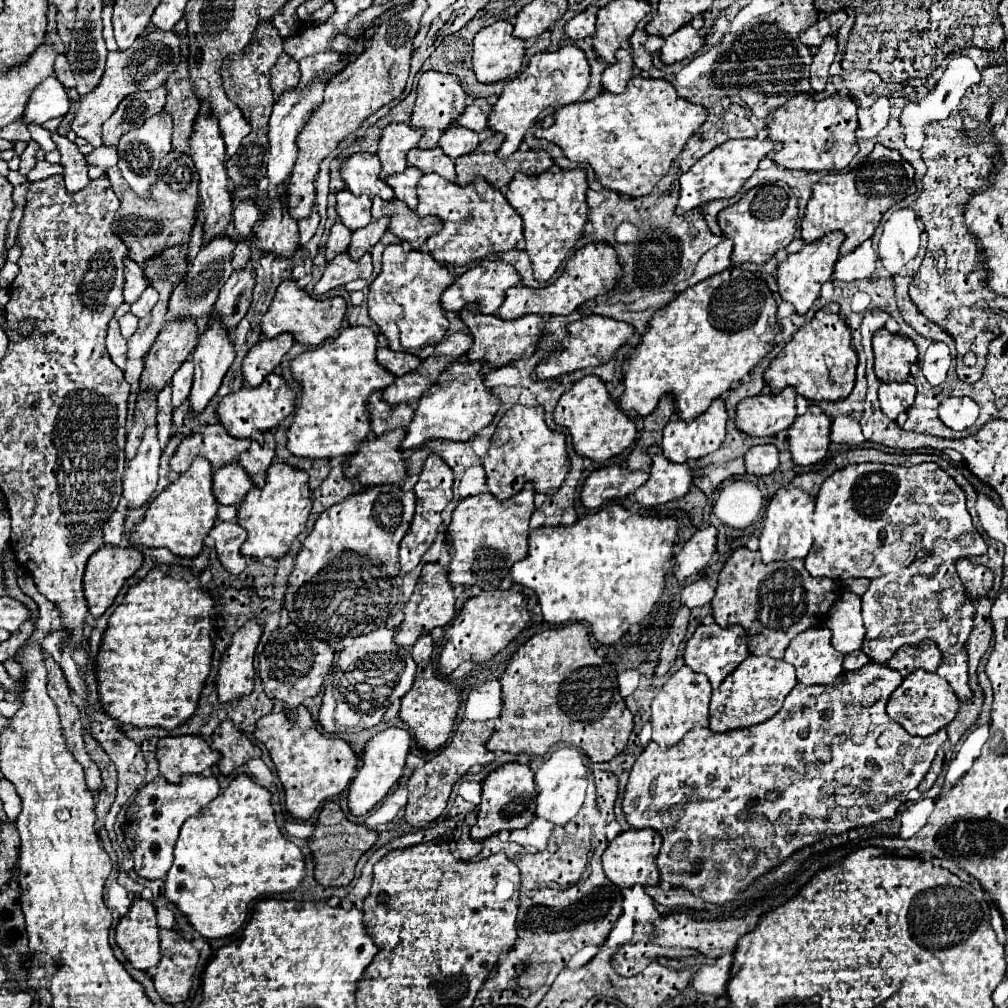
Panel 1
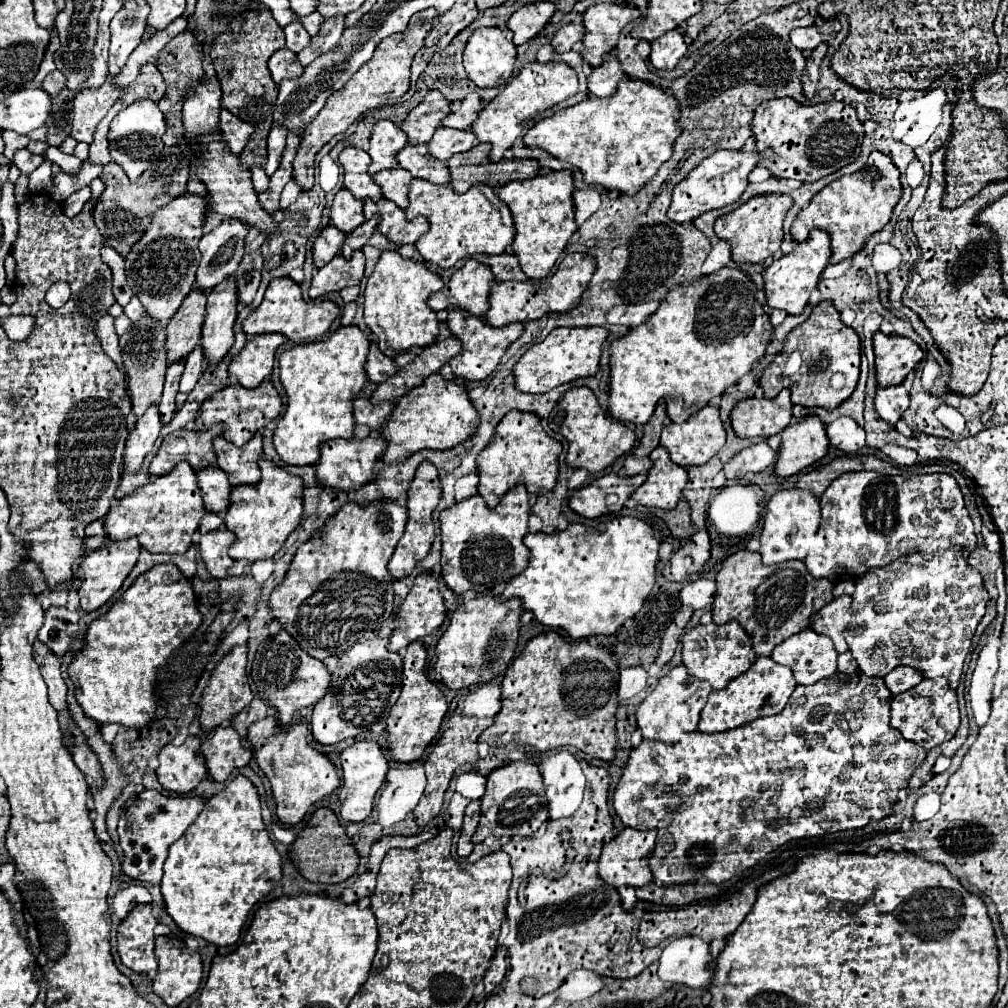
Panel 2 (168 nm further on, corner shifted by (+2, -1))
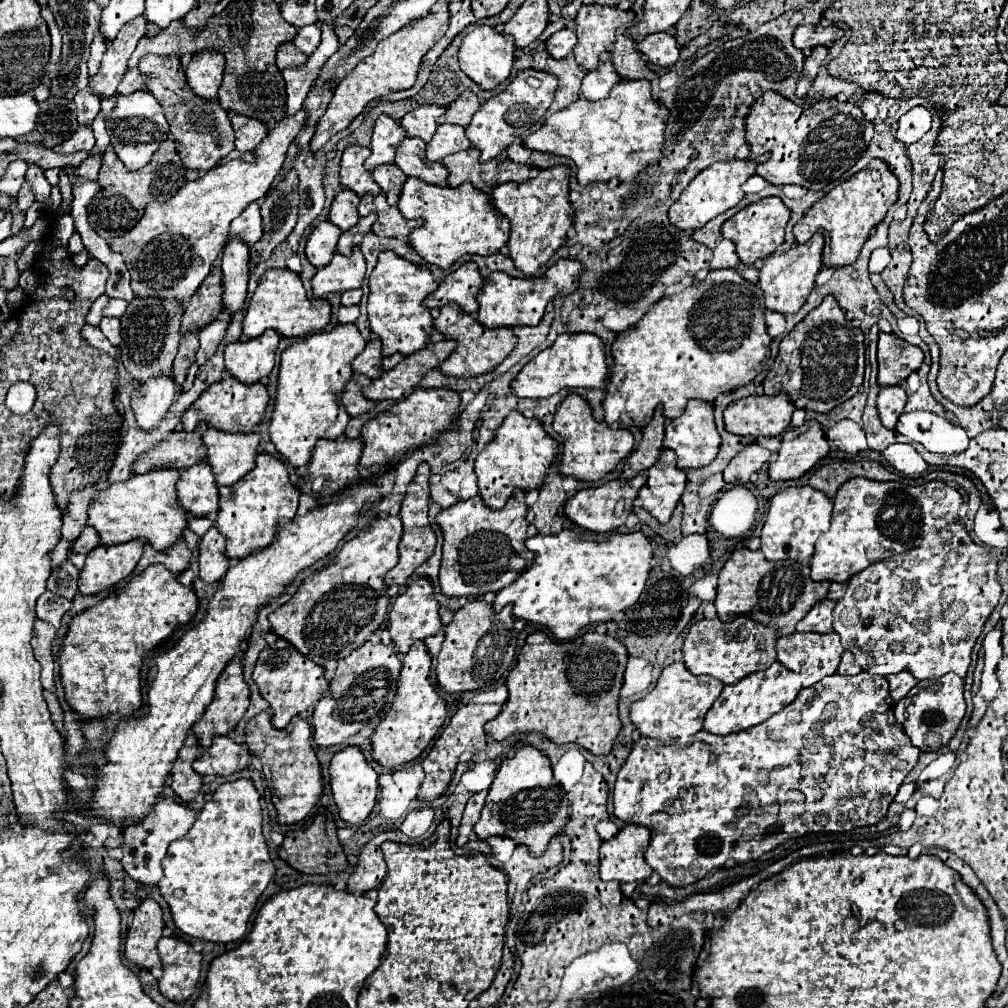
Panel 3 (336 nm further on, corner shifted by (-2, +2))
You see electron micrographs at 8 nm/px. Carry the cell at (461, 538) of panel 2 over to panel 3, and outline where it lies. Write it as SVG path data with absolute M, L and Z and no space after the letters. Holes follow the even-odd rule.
M514 490L502 510L490 510L480 496L458 500L436 516L444 534L444 556L440 564L440 590L444 596L480 596L498 592L512 584L532 564L534 554L526 550L526 502L524 492Z

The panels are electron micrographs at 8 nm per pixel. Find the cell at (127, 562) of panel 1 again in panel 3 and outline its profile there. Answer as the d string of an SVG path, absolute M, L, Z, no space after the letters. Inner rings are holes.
M130 540L128 544L114 546L96 546L86 554L86 564L80 572L78 590L88 596L114 586L136 568L142 556L142 548L144 540Z

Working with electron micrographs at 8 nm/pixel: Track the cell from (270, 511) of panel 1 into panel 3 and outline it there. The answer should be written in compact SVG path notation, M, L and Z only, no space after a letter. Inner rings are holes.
M258 454L256 466L242 476L236 484L220 488L220 510L214 526L226 538L226 556L230 560L240 560L250 556L256 550L262 550L272 544L280 518L294 518L298 508L300 490L290 484L284 464L270 456Z

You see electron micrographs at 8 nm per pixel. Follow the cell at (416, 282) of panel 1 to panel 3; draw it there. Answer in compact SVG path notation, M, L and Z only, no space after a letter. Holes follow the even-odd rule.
M380 252L378 264L370 274L370 294L368 294L368 320L374 334L382 342L382 354L392 356L396 352L410 356L428 344L432 332L432 316L422 300L438 288L430 270L414 266L412 262L396 256L394 252Z

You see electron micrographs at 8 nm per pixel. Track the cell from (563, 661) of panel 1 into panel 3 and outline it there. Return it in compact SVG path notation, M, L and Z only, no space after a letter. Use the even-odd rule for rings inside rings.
M534 632L534 634L530 634L530 636L526 638L526 644L522 646L518 658L516 658L514 668L510 670L510 674L508 674L508 678L506 678L506 686L508 686L510 696L508 696L506 704L502 706L502 712L500 712L494 720L486 722L486 726L484 726L484 728L486 728L486 734L490 734L490 736L496 738L496 740L504 740L504 738L508 738L508 736L512 736L512 734L542 732L542 734L548 736L554 744L570 744L570 742L574 742L574 744L582 746L584 750L588 750L588 752L592 752L592 754L610 754L612 744L614 744L614 740L616 740L616 736L618 736L618 732L620 732L620 728L622 728L620 718L618 718L618 692L620 692L620 688L622 688L622 676L624 676L626 660L628 660L628 652L626 652L624 644L618 642L616 638L612 638L610 634L586 632L586 634L578 636L578 638L574 638L572 642L552 642L546 632Z

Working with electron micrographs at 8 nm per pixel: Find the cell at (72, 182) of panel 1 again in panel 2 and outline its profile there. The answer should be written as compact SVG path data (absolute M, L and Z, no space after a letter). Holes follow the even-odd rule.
M82 187L82 189L78 189L76 193L72 193L72 195L64 201L64 215L66 215L66 217L78 215L80 209L82 209L82 205L90 199L90 195L92 195L90 187Z

